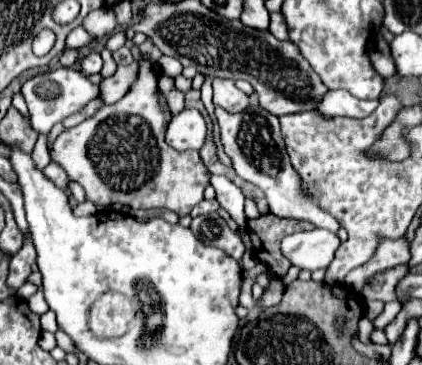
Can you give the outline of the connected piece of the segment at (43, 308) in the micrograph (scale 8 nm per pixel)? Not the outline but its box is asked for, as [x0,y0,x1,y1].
[27,289,49,315]

